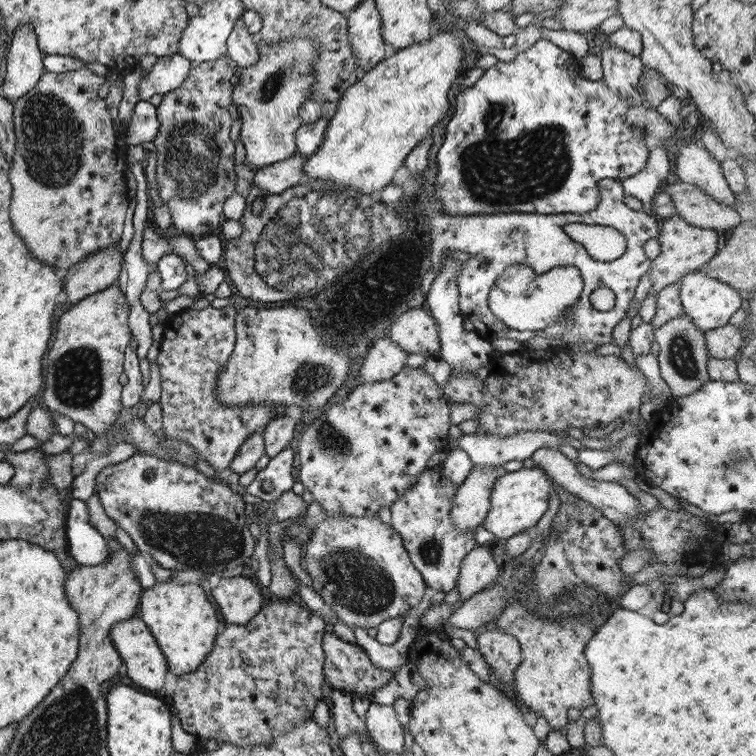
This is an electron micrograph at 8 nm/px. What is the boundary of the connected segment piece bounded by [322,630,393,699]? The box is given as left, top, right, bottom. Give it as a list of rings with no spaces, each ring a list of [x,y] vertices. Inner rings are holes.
[[[327,631],[322,636],[323,682],[330,688],[339,692],[356,696],[357,698],[371,698],[375,689],[388,684],[393,677],[393,670],[375,669],[365,651],[357,644],[339,639],[332,631]]]

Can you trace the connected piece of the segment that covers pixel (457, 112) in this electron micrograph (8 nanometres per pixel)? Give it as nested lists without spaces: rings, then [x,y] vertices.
[[[541,38],[529,48],[517,53],[509,62],[497,61],[495,64],[483,71],[477,79],[471,81],[471,85],[463,88],[456,94],[453,102],[453,114],[445,126],[445,138],[435,154],[437,173],[435,174],[435,196],[439,205],[443,207],[443,213],[455,217],[457,215],[487,215],[498,213],[534,213],[534,214],[586,214],[597,207],[599,194],[597,184],[602,178],[624,179],[637,174],[645,168],[645,161],[649,151],[643,141],[644,132],[641,127],[630,127],[623,120],[625,112],[636,103],[644,100],[644,88],[641,82],[636,84],[635,100],[626,101],[616,95],[603,79],[587,80],[580,75],[578,60],[568,52],[561,50],[552,42]]]

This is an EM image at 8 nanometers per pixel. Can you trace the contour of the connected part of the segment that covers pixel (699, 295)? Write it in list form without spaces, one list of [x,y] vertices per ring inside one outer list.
[[[699,269],[678,280],[680,288],[679,298],[681,301],[683,315],[687,315],[688,319],[692,320],[691,326],[695,326],[697,330],[705,333],[707,330],[714,330],[721,326],[727,326],[727,320],[739,308],[745,307],[746,296],[732,286],[709,277]]]

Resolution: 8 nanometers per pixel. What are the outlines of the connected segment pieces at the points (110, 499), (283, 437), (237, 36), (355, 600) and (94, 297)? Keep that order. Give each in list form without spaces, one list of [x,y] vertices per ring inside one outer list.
[[[134,453],[123,462],[109,464],[95,476],[93,493],[97,495],[106,515],[131,538],[140,553],[147,553],[163,568],[201,570],[231,578],[239,574],[245,560],[252,560],[257,544],[256,534],[243,515],[243,495],[231,493],[227,484],[211,479],[193,467],[165,461],[154,454]]]
[[[281,415],[271,419],[263,428],[264,456],[271,458],[279,454],[284,448],[289,448],[295,436],[295,423],[297,420]]]
[[[241,16],[227,37],[226,54],[236,62],[239,69],[251,66],[258,58],[256,38],[249,34]]]
[[[343,512],[327,515],[310,530],[310,539],[305,544],[300,562],[311,579],[314,592],[320,594],[334,616],[348,627],[376,628],[387,618],[407,613],[421,600],[425,590],[421,575],[408,559],[399,533],[391,525],[383,524],[377,514],[370,517],[344,515]]]
[[[109,285],[99,292],[78,300],[65,311],[57,322],[53,344],[42,358],[42,380],[40,406],[67,416],[74,423],[79,422],[91,432],[100,434],[114,422],[121,406],[121,389],[119,375],[123,372],[123,357],[129,340],[133,337],[127,326],[129,305],[119,285]]]

